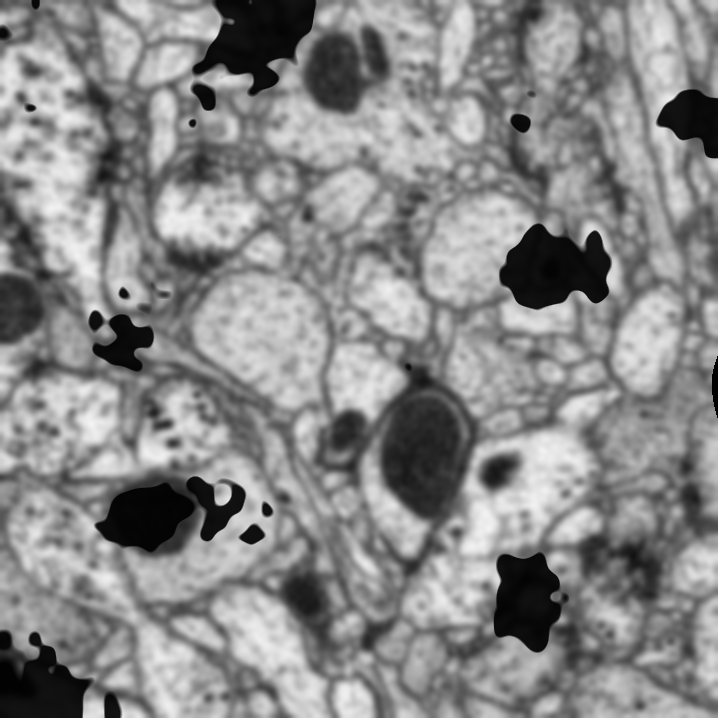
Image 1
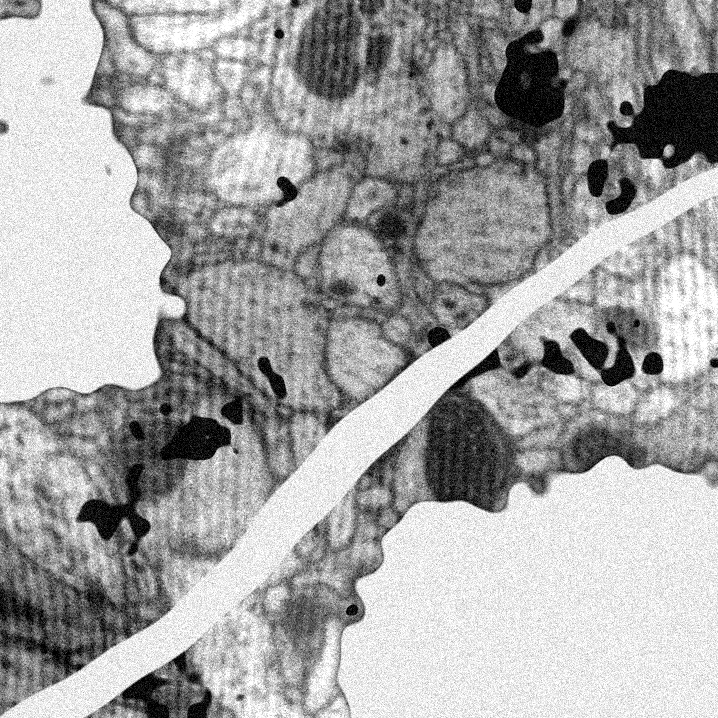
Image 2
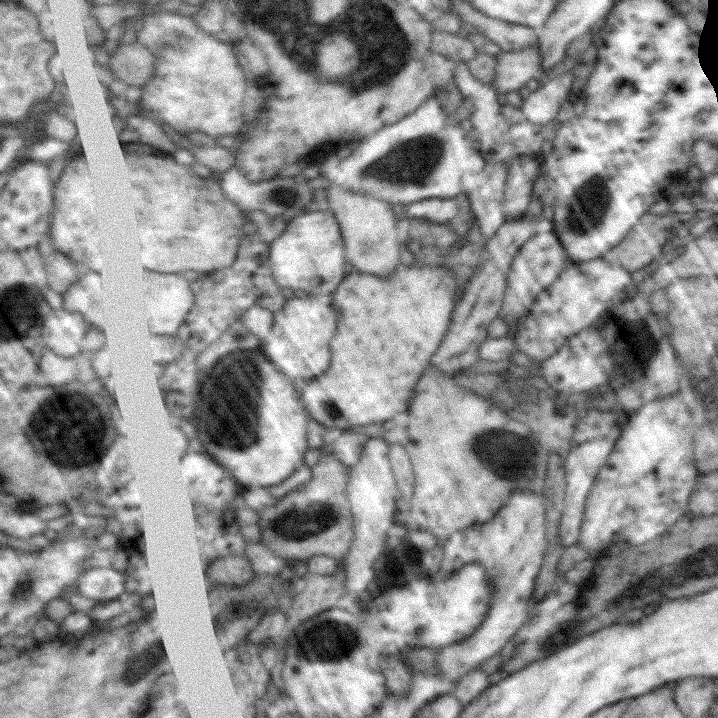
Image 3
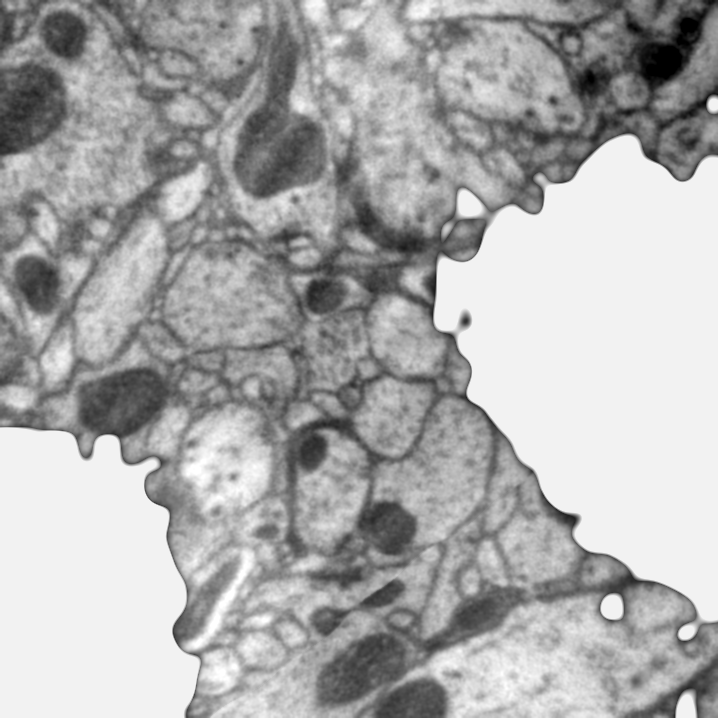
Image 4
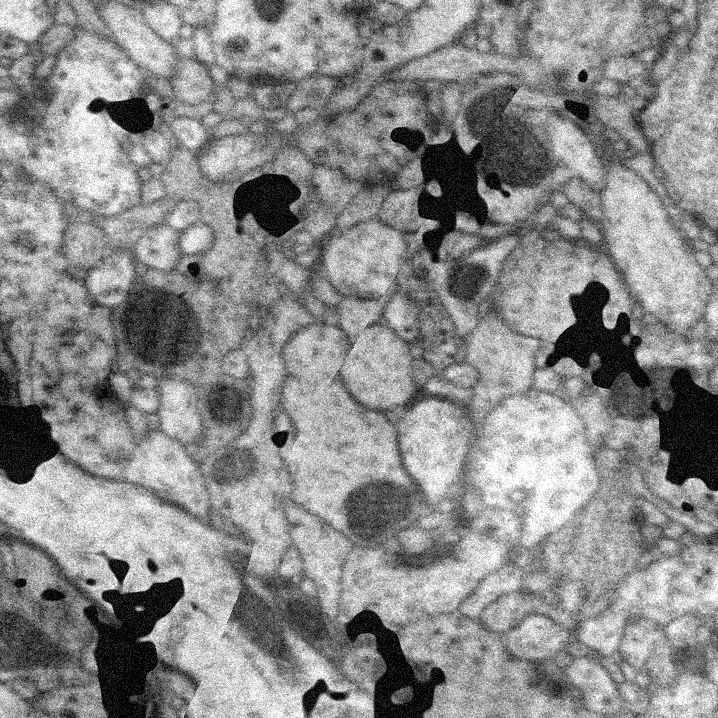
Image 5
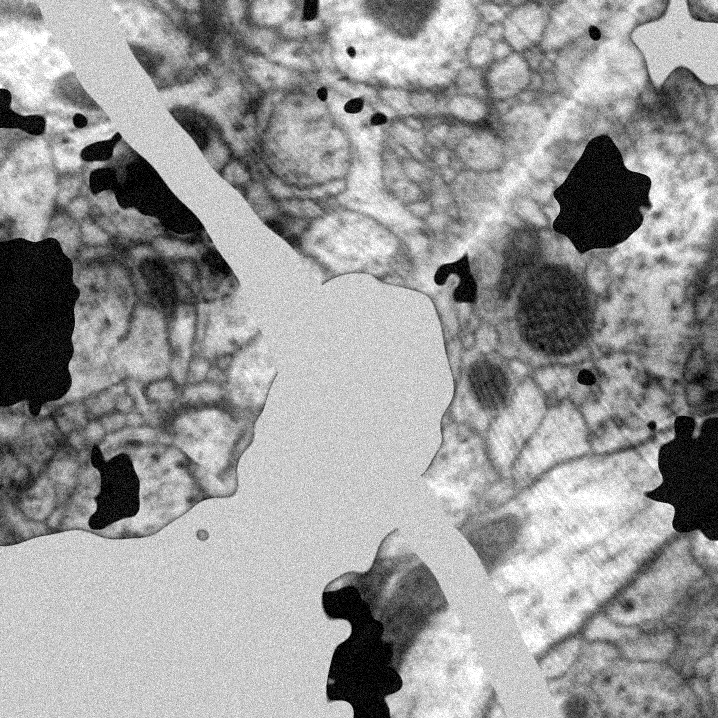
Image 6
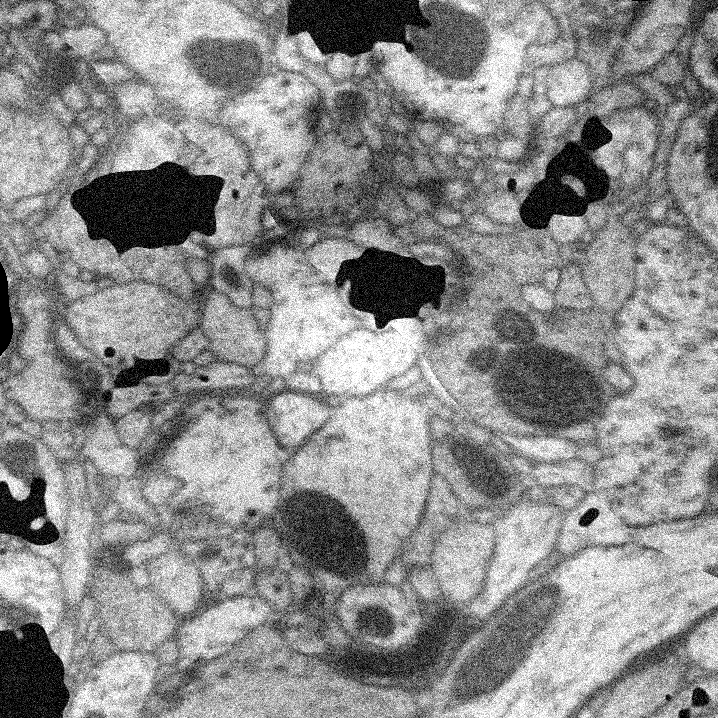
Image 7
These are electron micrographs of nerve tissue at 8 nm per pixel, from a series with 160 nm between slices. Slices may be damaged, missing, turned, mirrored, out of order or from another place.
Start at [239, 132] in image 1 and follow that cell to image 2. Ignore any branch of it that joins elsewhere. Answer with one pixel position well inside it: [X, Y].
[187, 74]

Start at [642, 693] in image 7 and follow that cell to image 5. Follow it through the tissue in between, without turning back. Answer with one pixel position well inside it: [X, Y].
[37, 576]

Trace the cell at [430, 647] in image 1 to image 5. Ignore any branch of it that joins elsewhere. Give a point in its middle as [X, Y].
[497, 618]

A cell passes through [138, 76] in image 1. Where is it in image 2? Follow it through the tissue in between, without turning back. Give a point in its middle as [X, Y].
[168, 34]

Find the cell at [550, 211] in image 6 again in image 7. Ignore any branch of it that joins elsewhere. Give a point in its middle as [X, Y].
[573, 293]

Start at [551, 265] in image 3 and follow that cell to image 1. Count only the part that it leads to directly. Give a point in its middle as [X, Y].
[123, 256]

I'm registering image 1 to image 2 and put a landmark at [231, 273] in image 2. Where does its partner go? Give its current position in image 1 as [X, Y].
[251, 292]

